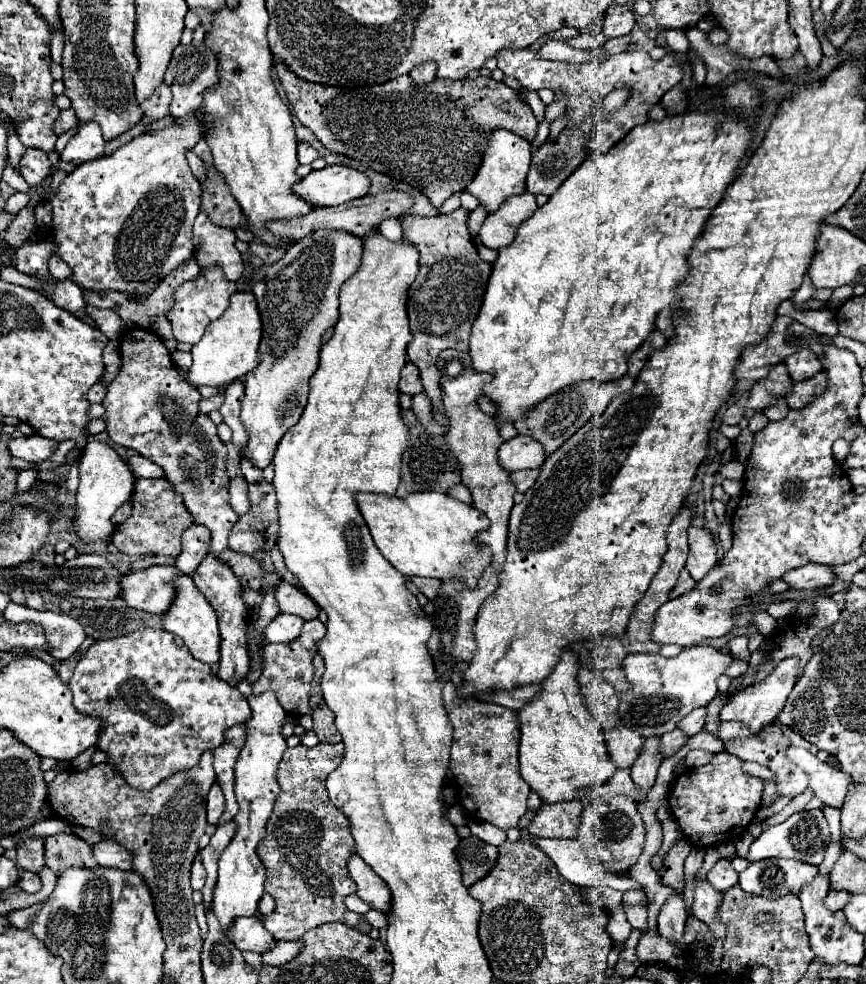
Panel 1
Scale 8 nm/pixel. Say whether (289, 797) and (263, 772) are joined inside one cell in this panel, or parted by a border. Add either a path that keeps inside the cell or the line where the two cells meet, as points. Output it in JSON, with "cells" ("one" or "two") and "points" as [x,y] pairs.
{"cells":"two","points":[[260,843],[265,836],[266,824],[272,815],[274,802],[280,793],[276,770],[284,750],[289,747]]}

